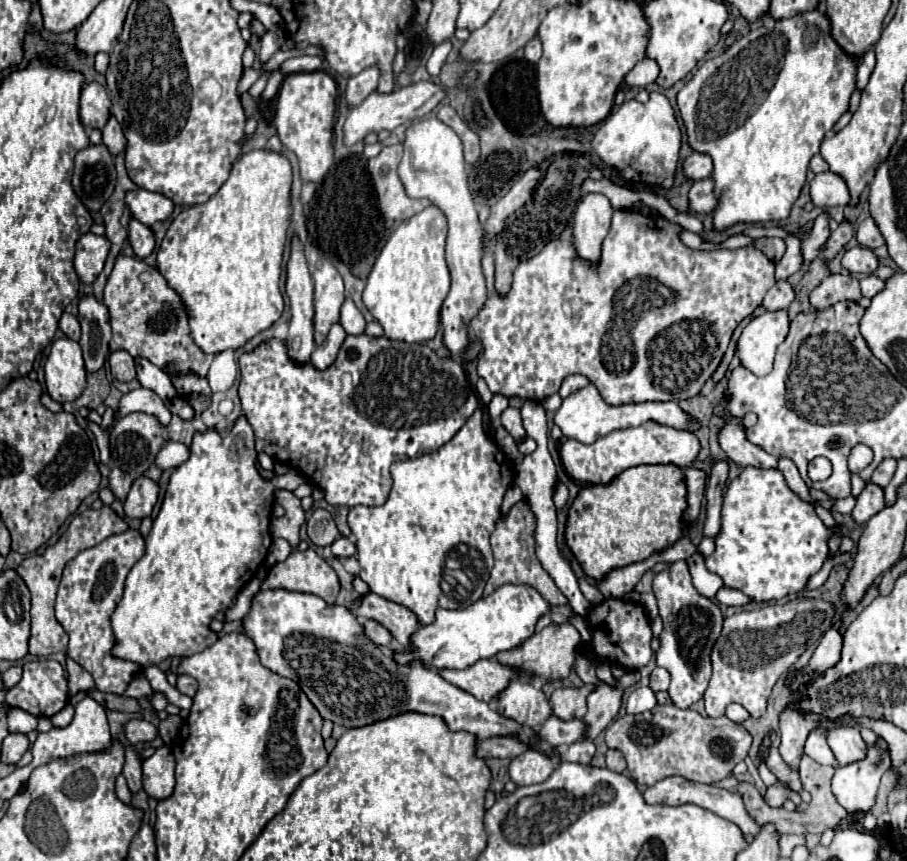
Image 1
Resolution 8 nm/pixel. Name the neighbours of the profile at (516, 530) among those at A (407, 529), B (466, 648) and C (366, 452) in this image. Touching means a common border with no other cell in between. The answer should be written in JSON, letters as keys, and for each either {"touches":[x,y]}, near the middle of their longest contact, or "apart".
{"A":{"touches":[492,554]},"B":{"touches":[523,585]},"C":"apart"}

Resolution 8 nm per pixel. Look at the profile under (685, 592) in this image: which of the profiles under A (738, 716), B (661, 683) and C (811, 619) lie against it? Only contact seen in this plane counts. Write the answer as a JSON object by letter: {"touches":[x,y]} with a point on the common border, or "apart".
{"A":"apart","B":{"touches":[667,673]},"C":{"touches":[710,657]}}

